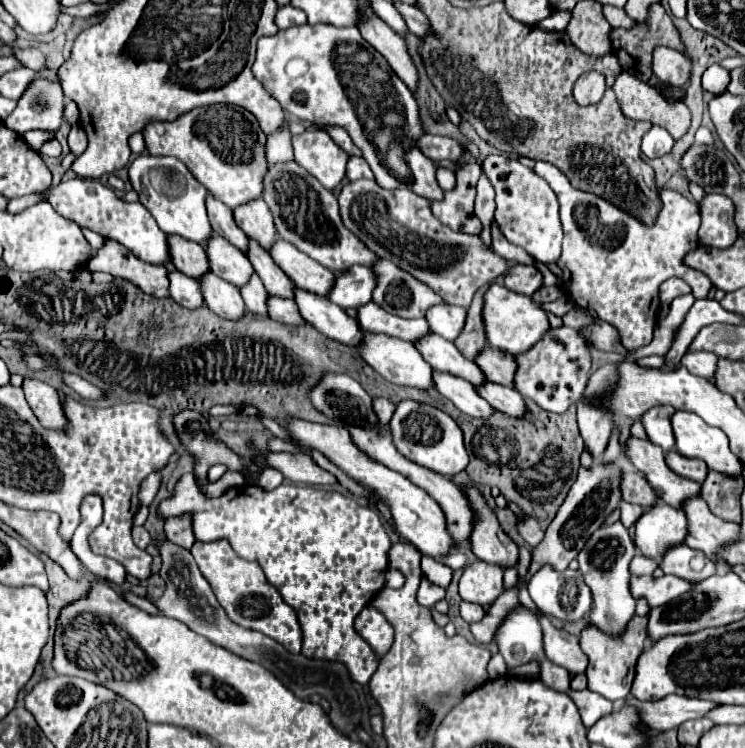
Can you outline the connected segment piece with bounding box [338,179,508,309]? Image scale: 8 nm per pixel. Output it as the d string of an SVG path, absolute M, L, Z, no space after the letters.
M358 179L342 187L338 201L344 225L360 237L368 249L432 287L450 305L468 309L478 287L508 271L506 259L488 251L476 235L456 233L442 225L430 213L428 199L422 199L412 191L388 191L378 187L376 181Z

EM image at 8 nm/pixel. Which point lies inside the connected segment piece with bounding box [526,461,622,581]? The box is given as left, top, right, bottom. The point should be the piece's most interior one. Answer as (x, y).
(596, 493)

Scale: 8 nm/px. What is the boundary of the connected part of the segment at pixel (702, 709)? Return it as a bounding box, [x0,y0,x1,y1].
[624,695,716,731]

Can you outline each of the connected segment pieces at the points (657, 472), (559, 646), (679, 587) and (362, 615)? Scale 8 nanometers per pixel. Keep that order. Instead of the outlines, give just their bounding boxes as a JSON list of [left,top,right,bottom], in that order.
[[628,437,702,509],[540,617,588,675],[630,575,692,607],[354,605,394,659]]

